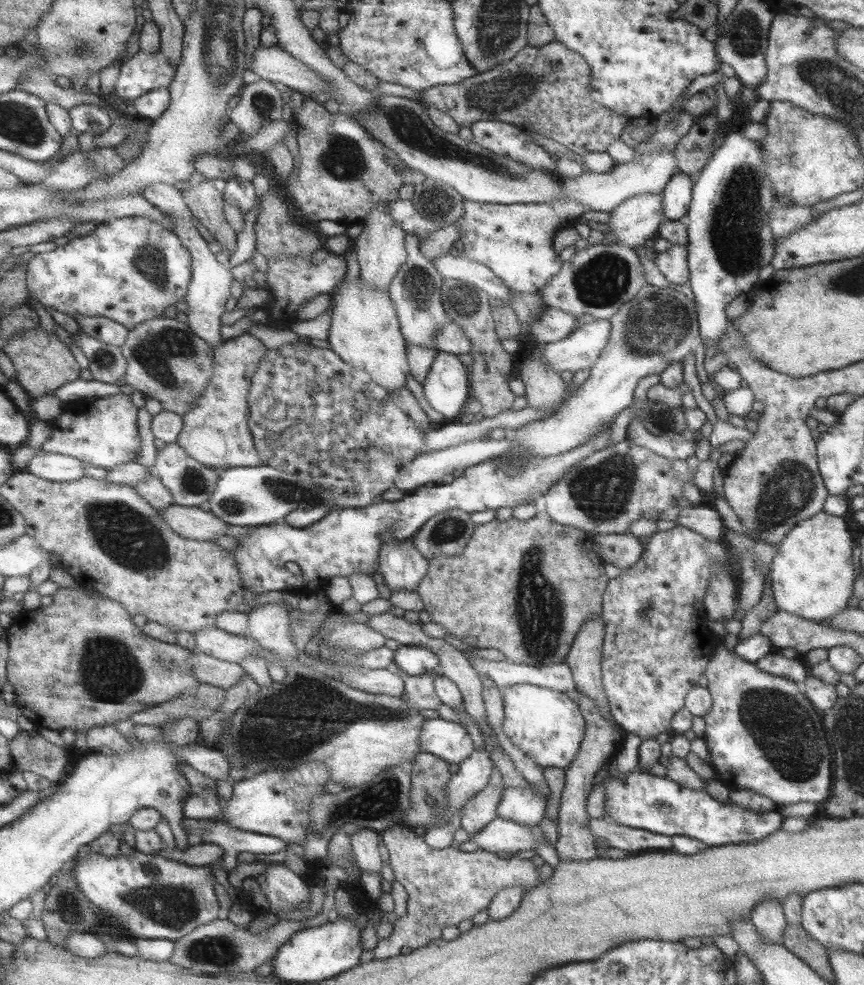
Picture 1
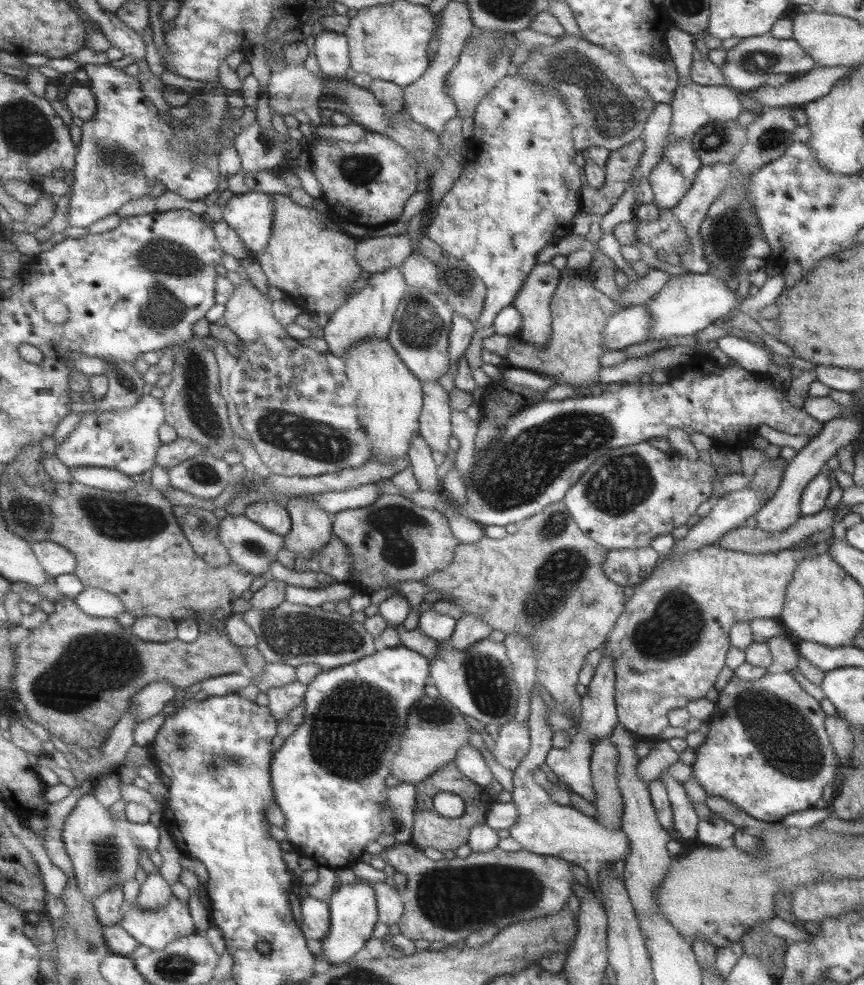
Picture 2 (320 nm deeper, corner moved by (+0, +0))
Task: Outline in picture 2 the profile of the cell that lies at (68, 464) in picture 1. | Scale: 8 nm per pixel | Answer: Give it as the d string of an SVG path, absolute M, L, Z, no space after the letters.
M84 466L69 470L73 481L101 490L125 492L134 485L130 476L115 469Z

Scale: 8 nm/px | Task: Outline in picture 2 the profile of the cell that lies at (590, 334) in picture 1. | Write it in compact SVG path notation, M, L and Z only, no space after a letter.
M629 305L607 319L602 332L606 350L619 350L641 343L650 334L652 314L645 305Z

